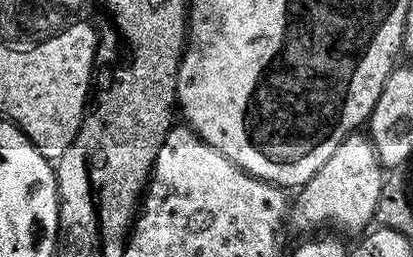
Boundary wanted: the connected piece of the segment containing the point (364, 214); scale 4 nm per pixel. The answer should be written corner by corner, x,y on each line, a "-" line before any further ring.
367,133
348,134
346,140
334,148
334,156
330,156
314,176
310,176
306,185
299,187
297,194
300,195
291,199
287,221
296,230
320,232
323,226
333,226
341,230
336,231
341,235
359,235
373,225
385,177
385,167
380,165
380,158

